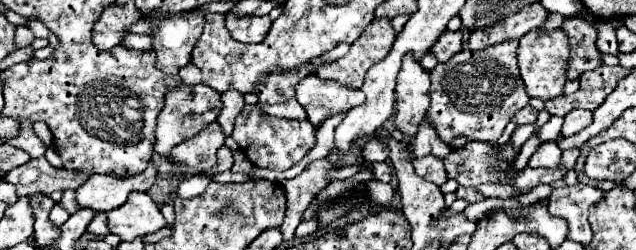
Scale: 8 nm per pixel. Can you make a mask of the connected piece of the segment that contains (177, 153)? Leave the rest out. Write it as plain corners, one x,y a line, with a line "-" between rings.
214,121
208,125
208,129
172,149
172,161
184,163
194,171
208,171
212,165
216,165
216,151
224,145
224,137
226,135
220,123

